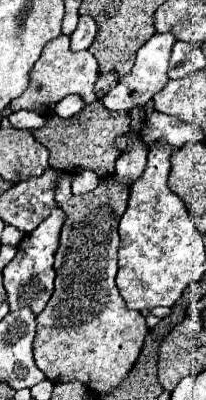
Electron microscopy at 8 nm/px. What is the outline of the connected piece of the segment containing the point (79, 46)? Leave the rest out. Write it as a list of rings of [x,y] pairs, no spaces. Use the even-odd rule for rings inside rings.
[[[81,16],[77,30],[71,34],[71,50],[73,50],[73,52],[87,50],[89,44],[93,42],[95,34],[97,34],[97,24],[95,24],[95,20],[89,18],[89,16]]]

